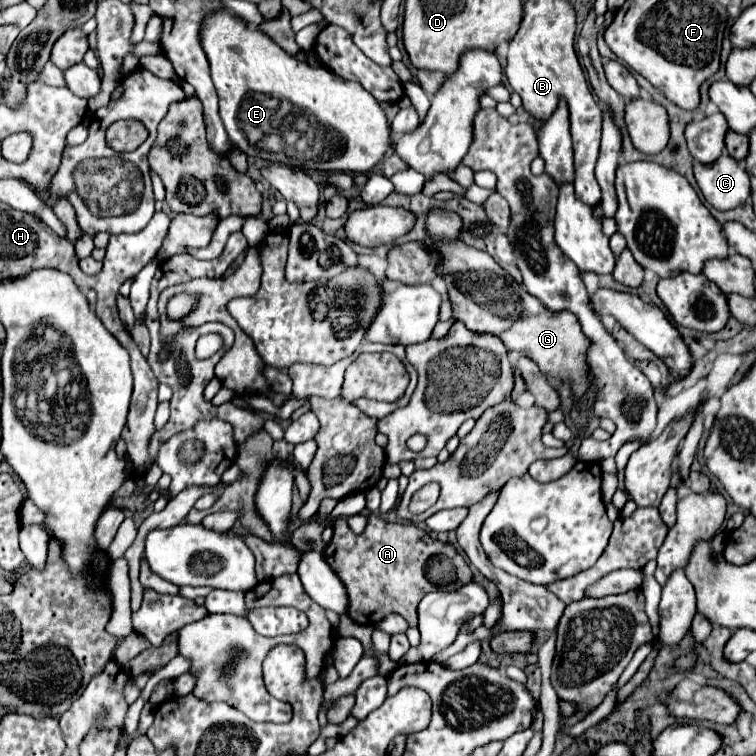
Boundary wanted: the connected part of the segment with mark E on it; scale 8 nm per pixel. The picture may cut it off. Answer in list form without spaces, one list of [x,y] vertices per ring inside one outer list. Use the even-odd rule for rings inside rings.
[[[217,10],[217,12],[211,12],[207,14],[203,20],[201,20],[201,32],[199,32],[199,40],[201,44],[205,46],[205,56],[209,60],[209,66],[211,66],[211,78],[213,78],[213,84],[217,88],[217,94],[219,94],[219,114],[221,114],[221,120],[225,124],[225,130],[227,130],[227,136],[233,144],[237,144],[247,156],[259,156],[259,158],[265,158],[265,160],[271,160],[271,162],[281,162],[281,164],[289,164],[291,168],[299,168],[299,170],[323,170],[323,172],[369,172],[381,158],[387,150],[391,150],[391,142],[389,142],[389,122],[379,106],[379,102],[367,92],[363,90],[361,84],[357,82],[349,82],[349,80],[343,80],[339,78],[337,74],[329,72],[327,68],[323,66],[317,66],[317,68],[311,68],[307,62],[303,60],[297,60],[295,56],[289,56],[279,44],[275,44],[267,34],[263,34],[261,30],[257,28],[249,28],[245,20],[233,16],[229,10]],[[287,130],[289,134],[295,134],[293,130],[297,130],[297,138],[301,138],[301,150],[297,148],[295,150],[295,142],[293,142],[293,148],[283,148],[283,138],[277,138],[279,132]]]

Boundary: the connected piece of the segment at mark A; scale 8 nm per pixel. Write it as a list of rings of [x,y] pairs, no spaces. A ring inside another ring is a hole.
[[[375,514],[367,516],[367,526],[361,534],[355,534],[345,518],[337,518],[333,522],[333,538],[325,546],[325,556],[347,588],[349,618],[361,626],[377,624],[389,614],[401,614],[411,628],[417,628],[417,606],[425,594],[435,590],[453,592],[473,582],[469,564],[451,542],[431,538],[413,524],[389,524]],[[443,562],[451,566],[443,568]]]

